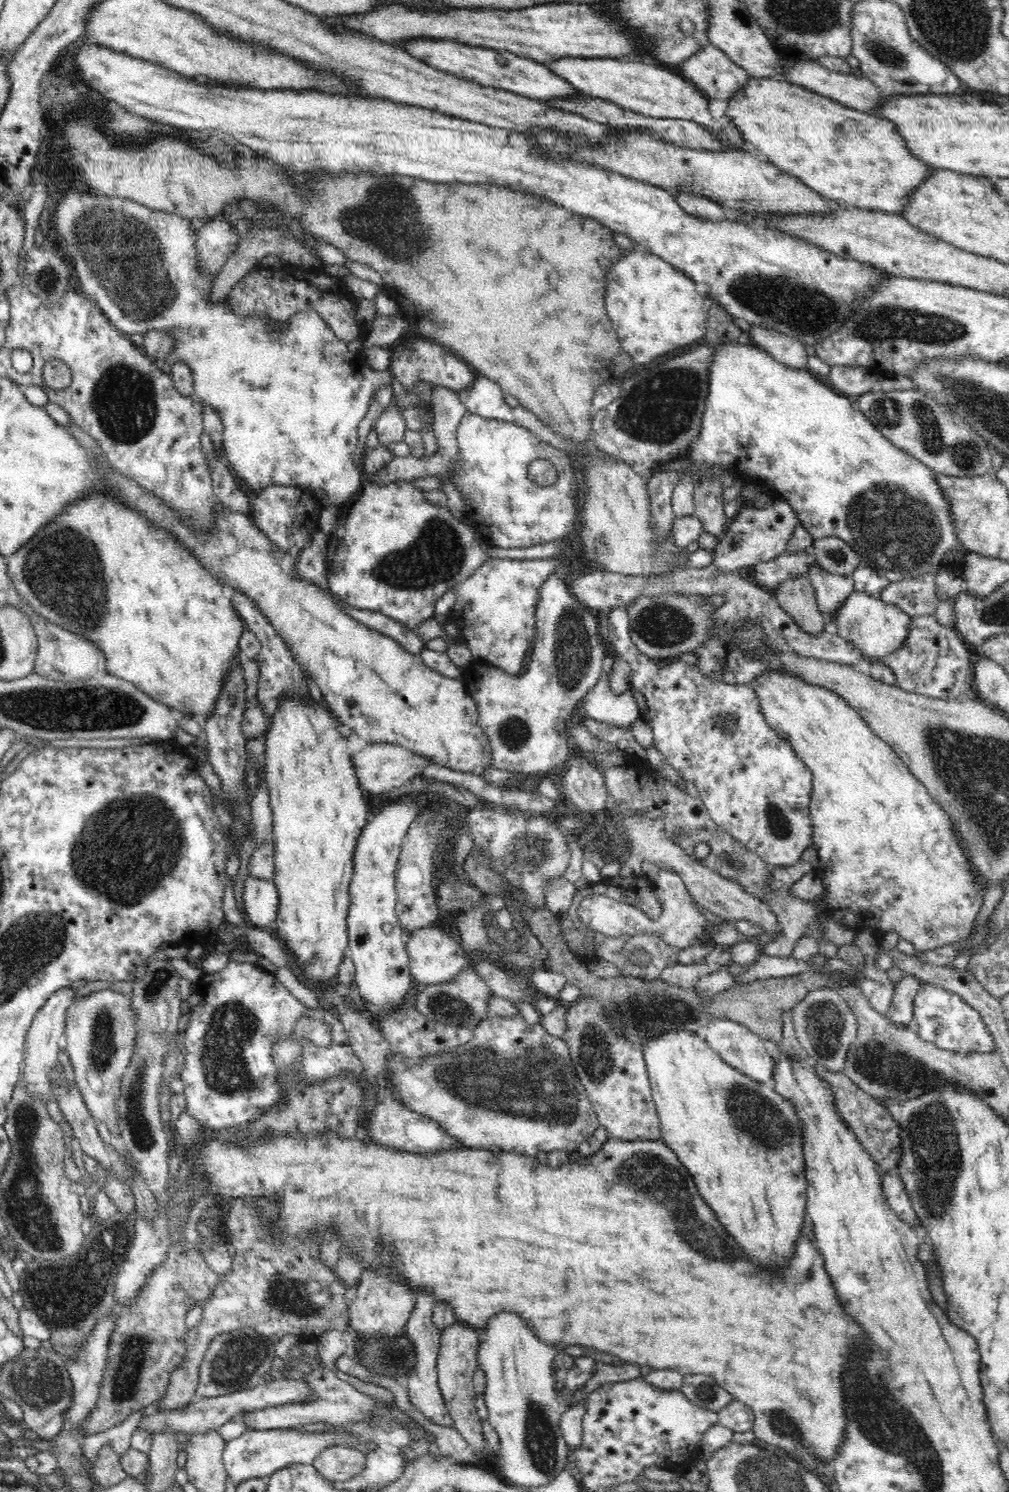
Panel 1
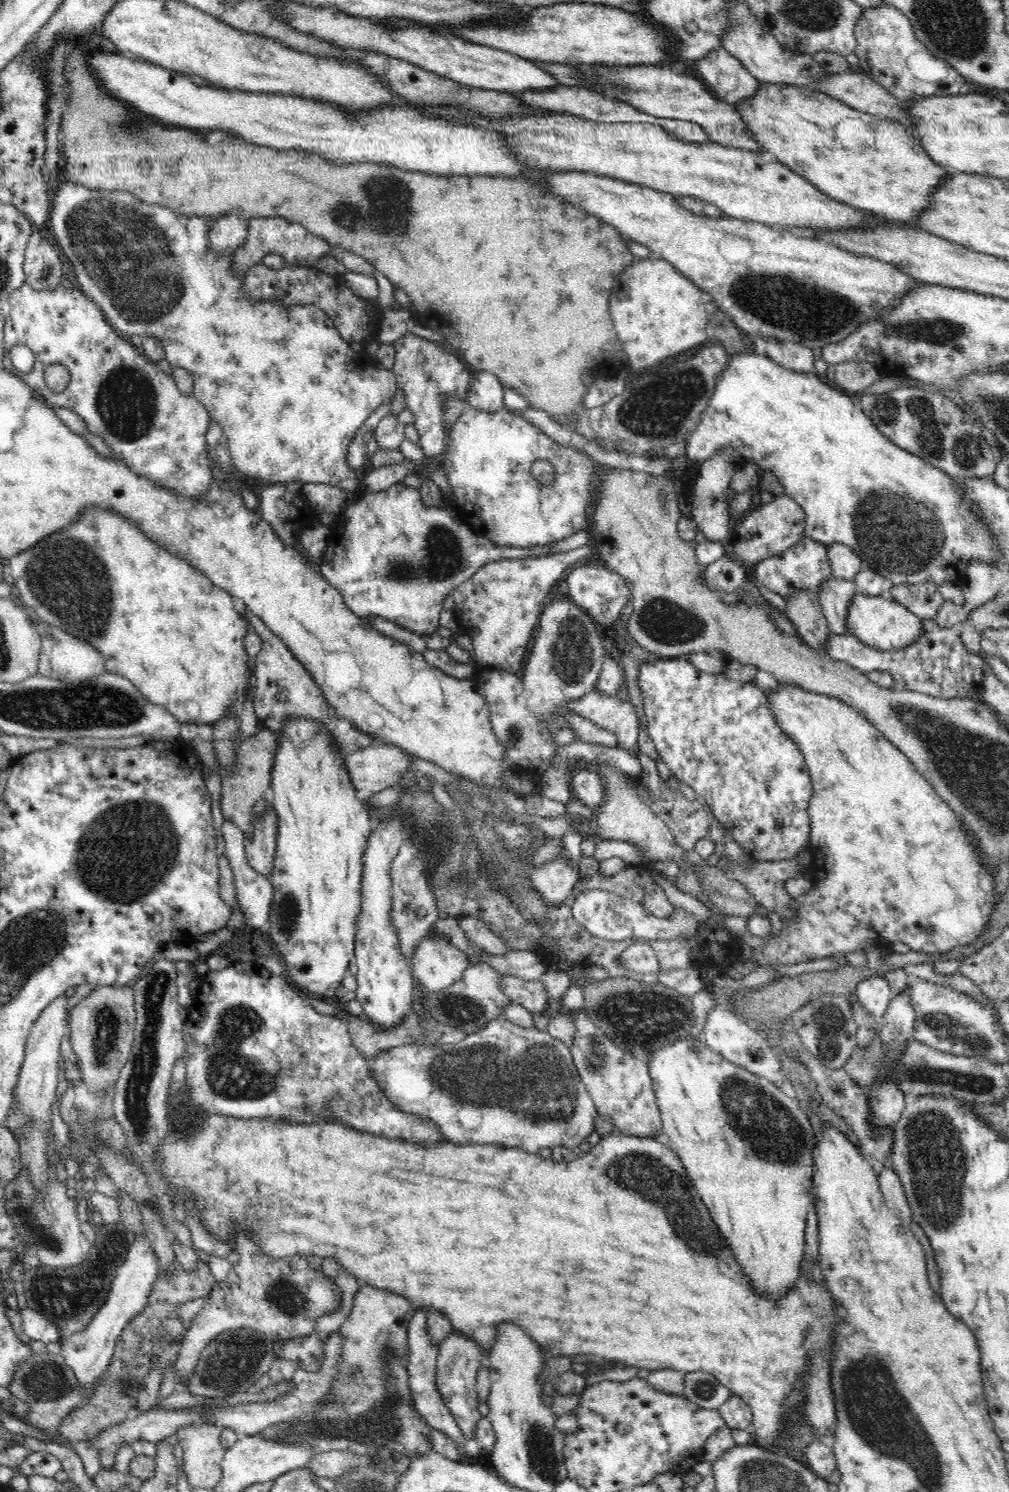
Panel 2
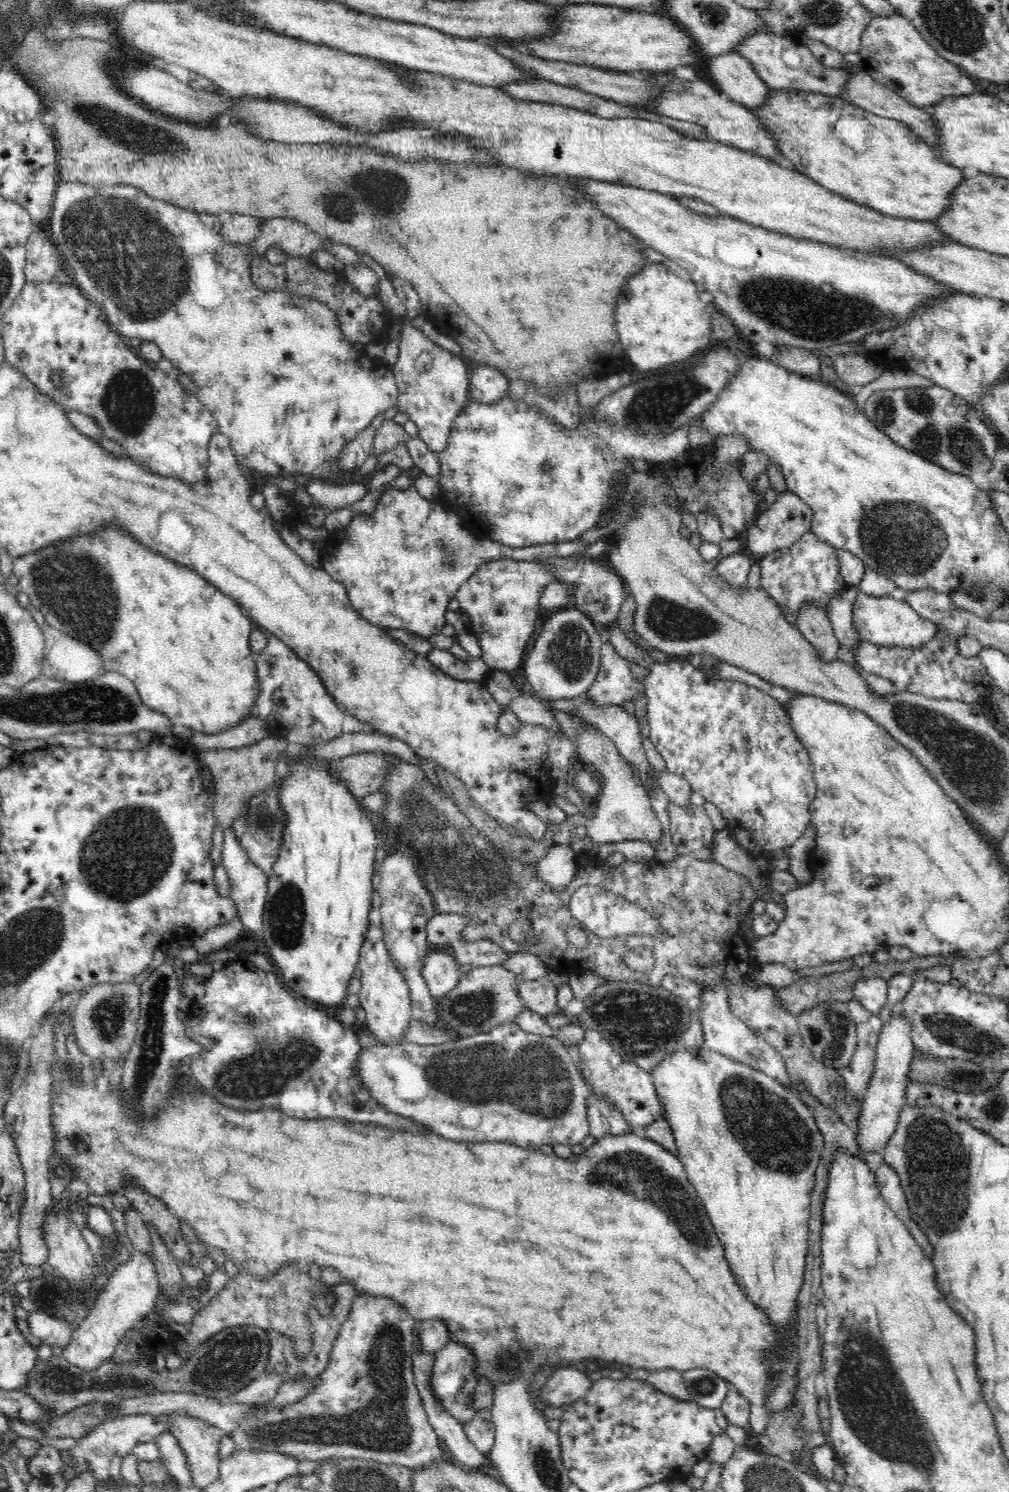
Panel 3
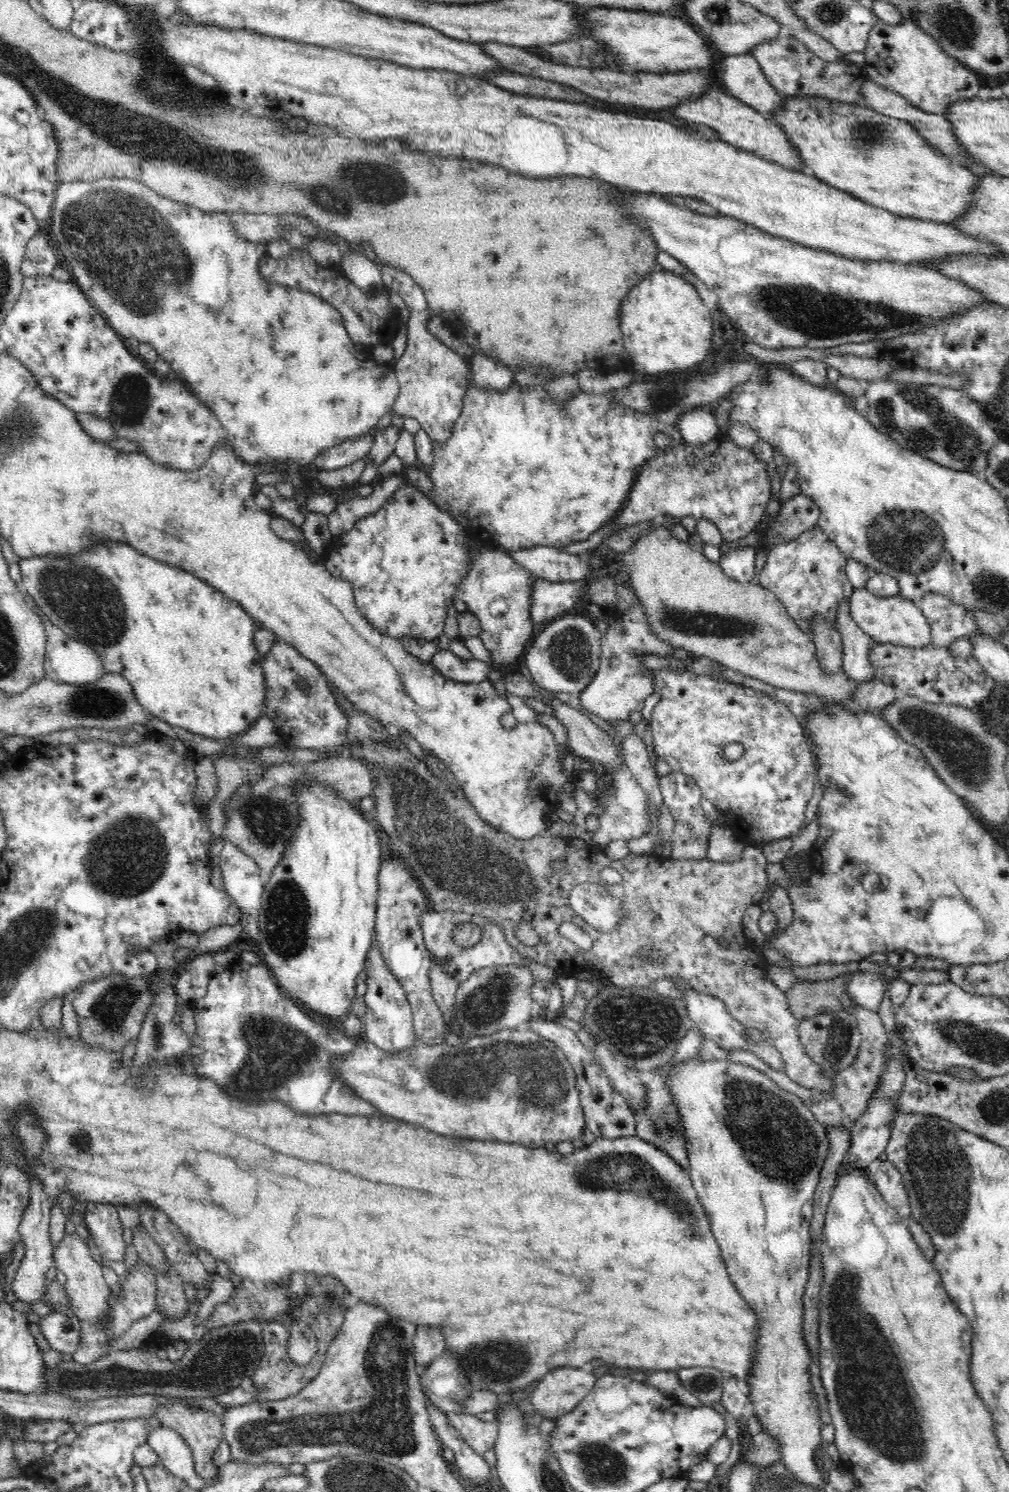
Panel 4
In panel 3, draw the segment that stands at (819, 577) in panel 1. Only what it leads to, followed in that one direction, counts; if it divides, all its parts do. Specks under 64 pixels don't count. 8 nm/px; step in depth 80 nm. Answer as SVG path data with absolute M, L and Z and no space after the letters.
M846 585L843 590L840 589L829 600L826 612L833 631L841 644L840 656L838 656L839 662L844 661L844 663L852 665L862 675L864 670L857 668L855 656L853 655L855 646L862 641L853 623L853 610L857 593L858 588L854 587L854 585Z

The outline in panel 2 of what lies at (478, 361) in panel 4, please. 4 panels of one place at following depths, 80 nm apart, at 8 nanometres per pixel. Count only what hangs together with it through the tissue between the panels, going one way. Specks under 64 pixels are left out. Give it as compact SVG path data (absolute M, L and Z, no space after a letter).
M484 370L473 372L466 403L482 412L499 412L505 408L504 390L505 388L495 374Z

